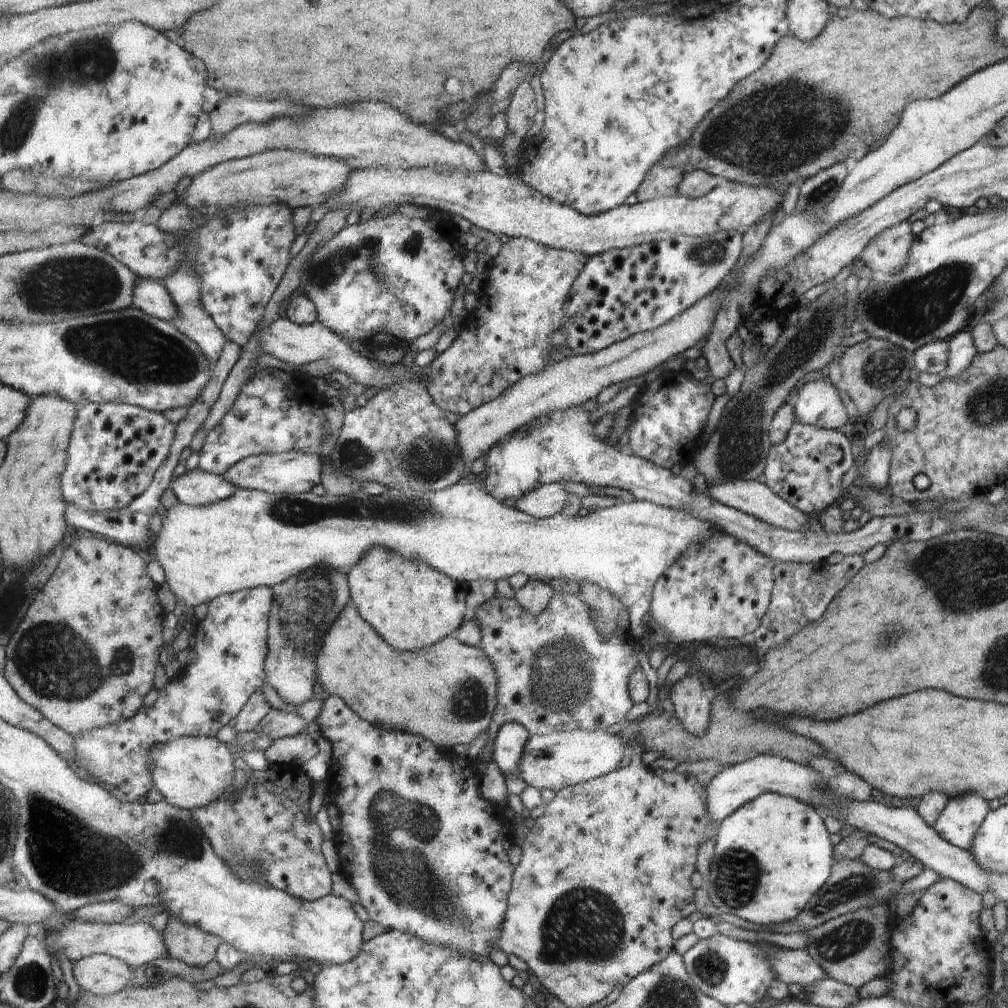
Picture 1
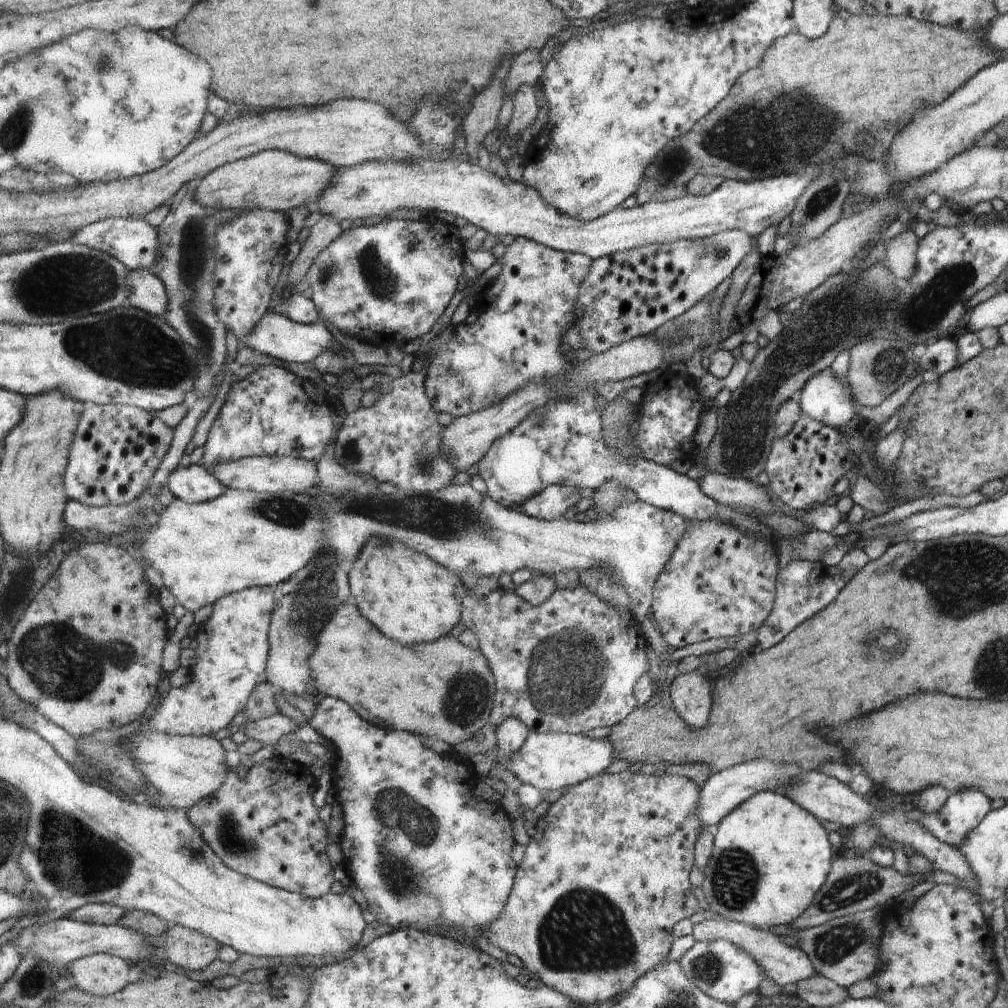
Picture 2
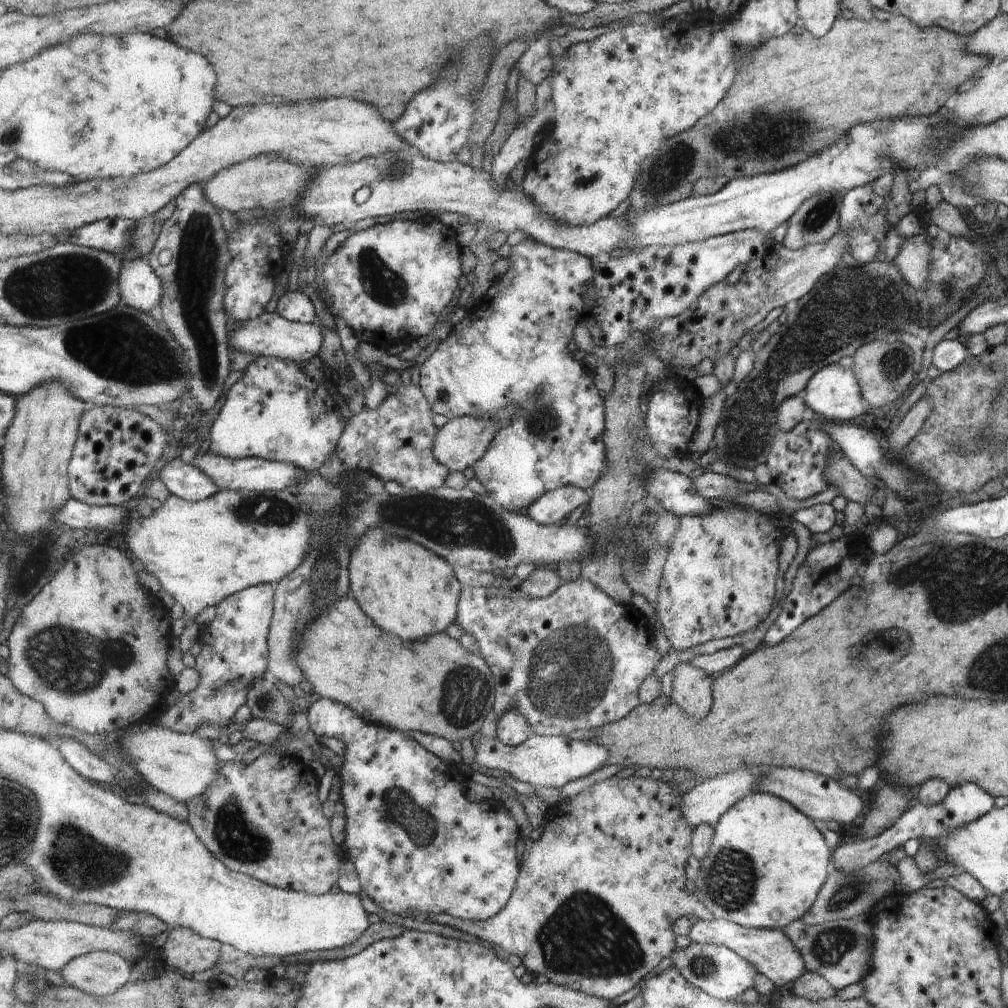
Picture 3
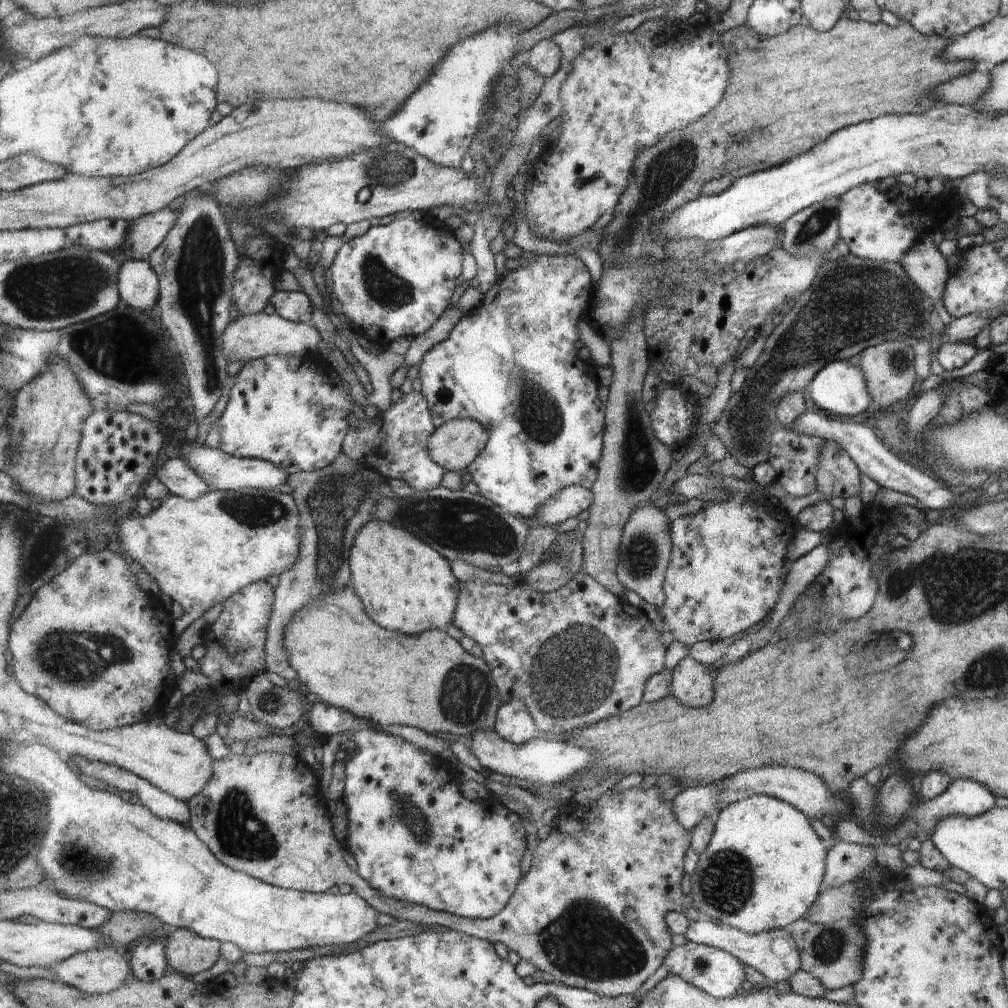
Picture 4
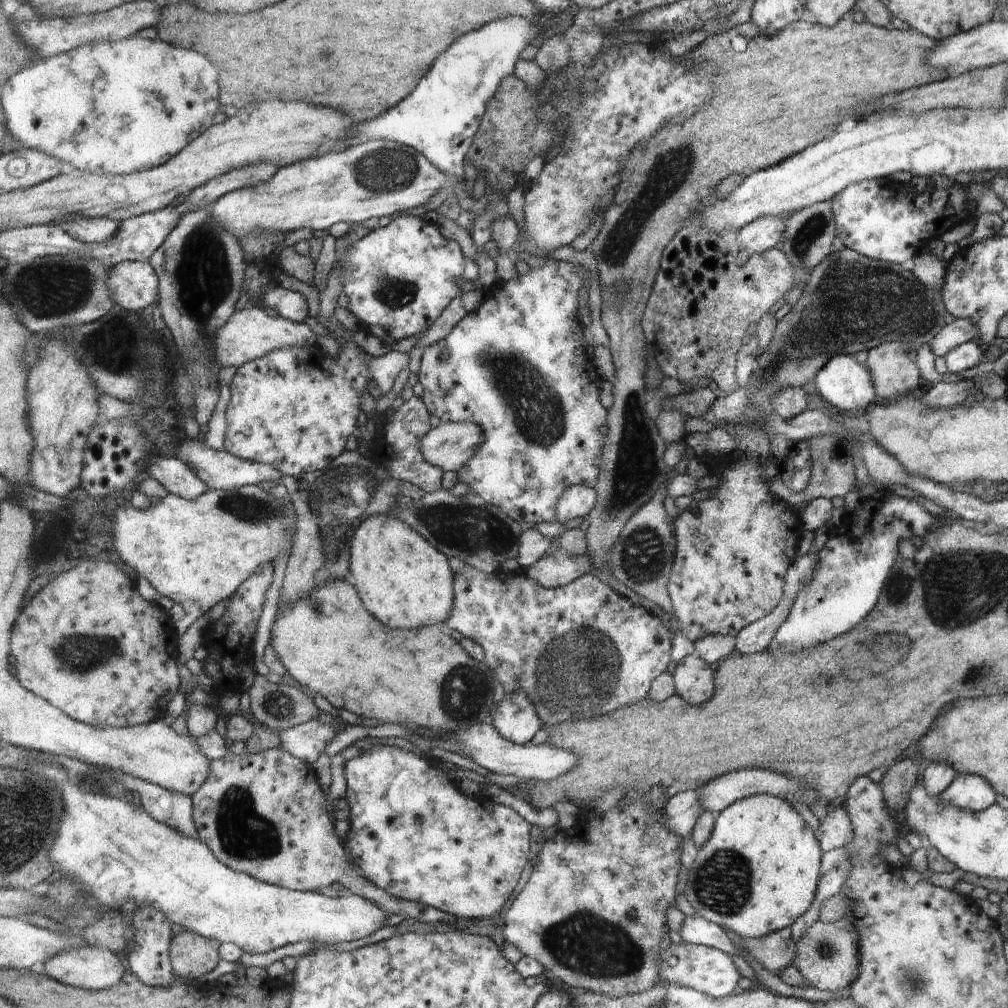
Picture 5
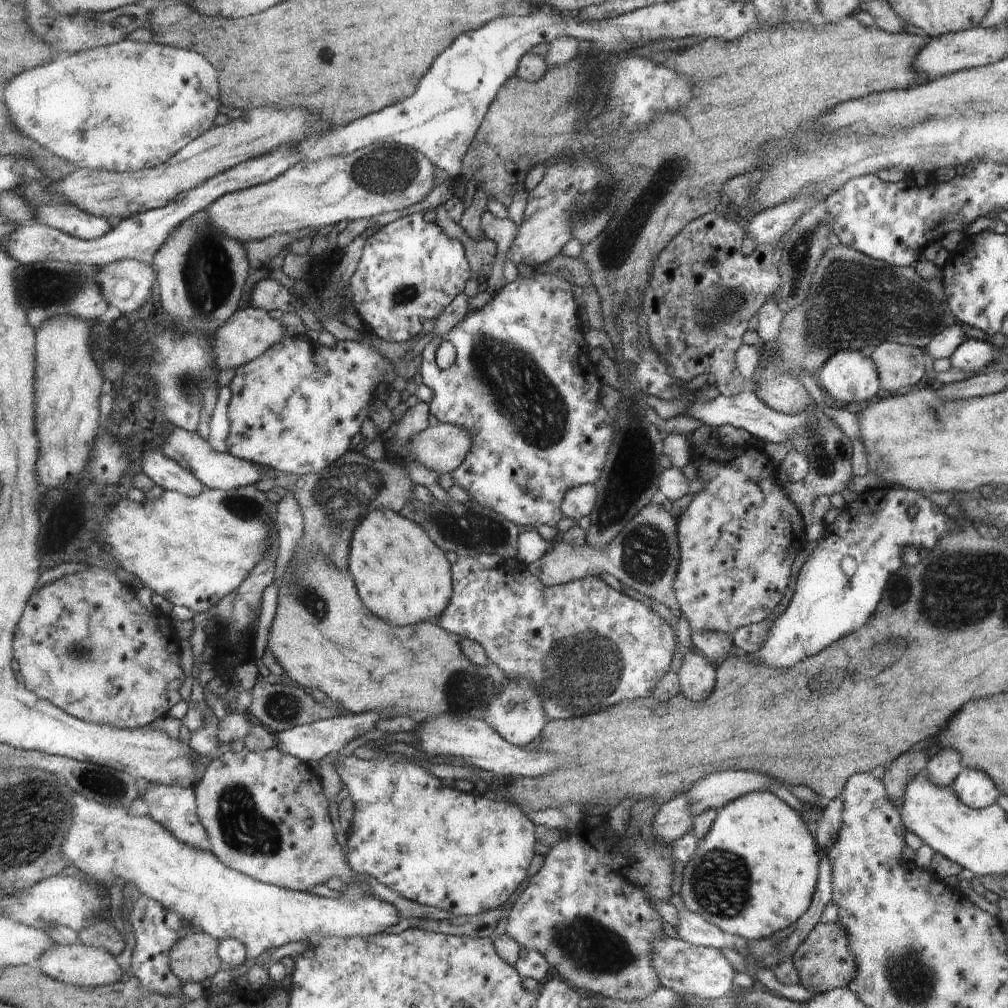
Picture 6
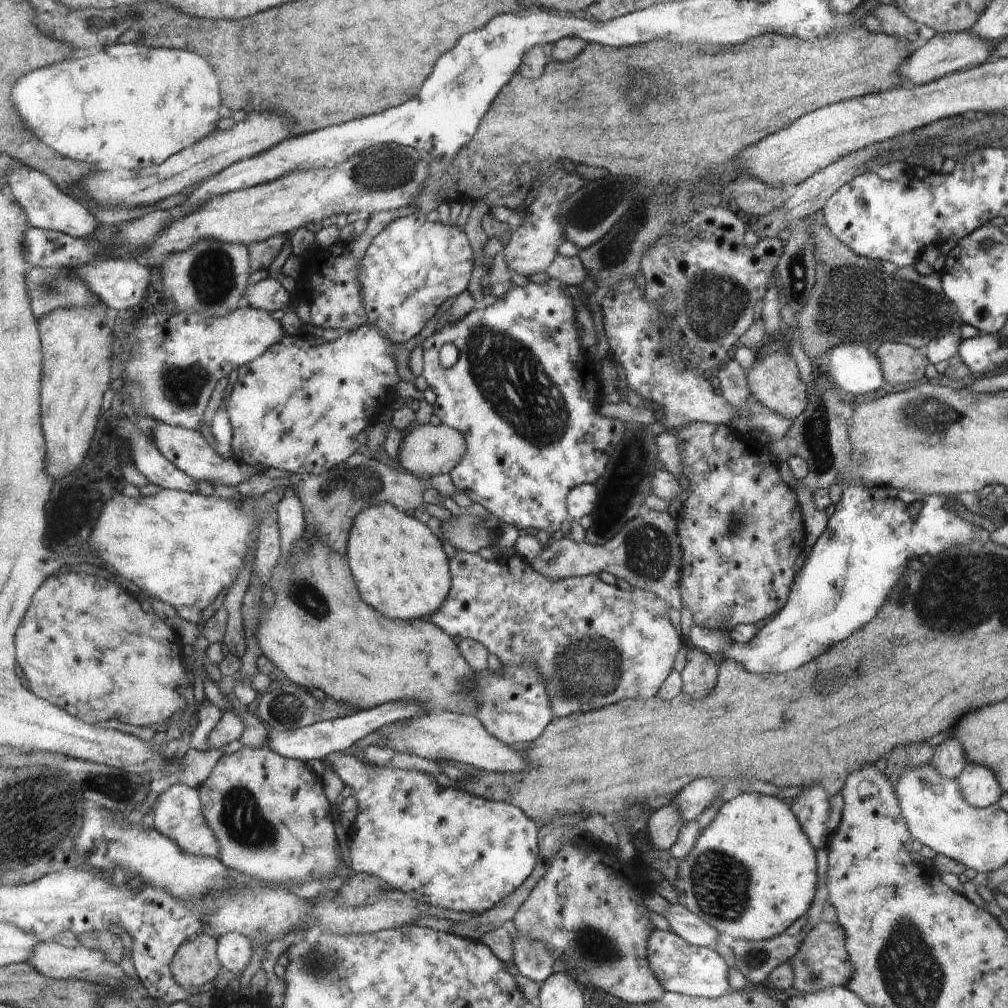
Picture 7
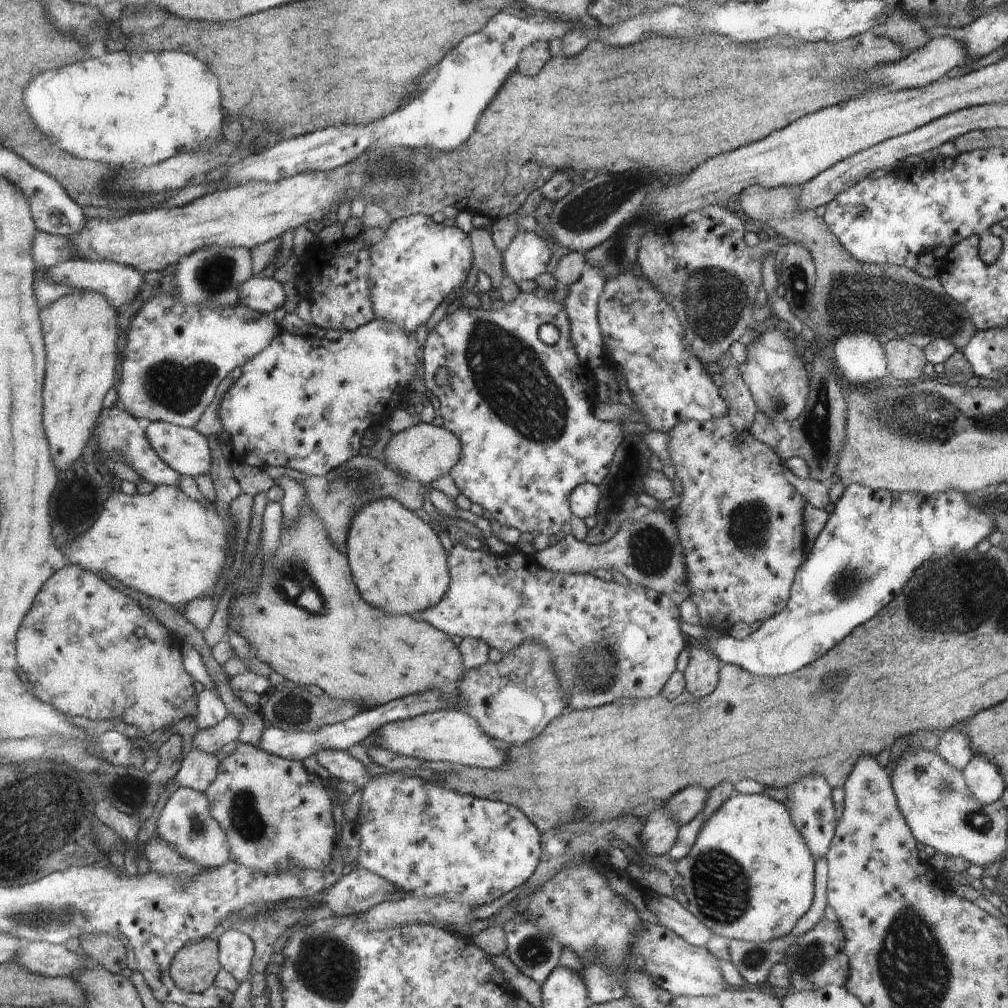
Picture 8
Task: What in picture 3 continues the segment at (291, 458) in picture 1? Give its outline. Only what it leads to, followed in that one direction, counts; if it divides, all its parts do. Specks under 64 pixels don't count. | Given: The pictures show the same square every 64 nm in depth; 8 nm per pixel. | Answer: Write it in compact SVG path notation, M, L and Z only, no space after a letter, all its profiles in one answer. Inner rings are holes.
M210 450L198 455L193 462L200 467L221 489L249 490L258 492L284 491L286 486L298 484L303 474L311 474L292 463L269 461L260 457L230 458Z

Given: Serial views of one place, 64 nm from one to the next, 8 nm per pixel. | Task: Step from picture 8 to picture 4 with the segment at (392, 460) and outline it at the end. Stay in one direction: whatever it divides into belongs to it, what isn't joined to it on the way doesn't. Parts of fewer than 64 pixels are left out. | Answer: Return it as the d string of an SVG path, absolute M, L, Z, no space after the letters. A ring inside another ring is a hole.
M454 419L436 427L428 440L428 456L446 471L463 473L483 452L489 427L474 419Z

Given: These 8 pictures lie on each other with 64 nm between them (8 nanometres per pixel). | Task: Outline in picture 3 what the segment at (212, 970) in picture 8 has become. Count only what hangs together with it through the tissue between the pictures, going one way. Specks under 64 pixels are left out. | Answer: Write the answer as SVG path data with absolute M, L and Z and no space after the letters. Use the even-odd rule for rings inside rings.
M178 927L171 930L163 952L169 967L191 976L214 968L222 960L223 945L194 929Z

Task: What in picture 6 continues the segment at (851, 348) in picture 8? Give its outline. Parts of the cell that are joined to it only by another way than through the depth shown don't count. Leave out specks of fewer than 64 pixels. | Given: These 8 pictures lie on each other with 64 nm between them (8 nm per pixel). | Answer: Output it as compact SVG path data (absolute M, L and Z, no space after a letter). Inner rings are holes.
M840 350L840 354L830 357L827 362L815 372L818 386L826 390L828 400L837 407L851 409L852 404L862 404L870 400L882 387L879 377L879 367L871 357L864 357L858 350Z

